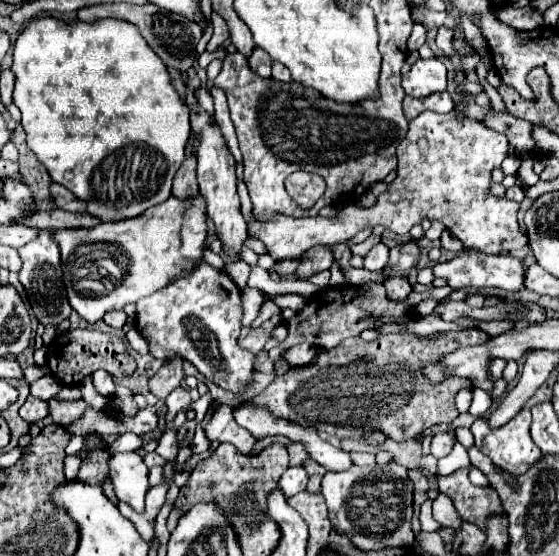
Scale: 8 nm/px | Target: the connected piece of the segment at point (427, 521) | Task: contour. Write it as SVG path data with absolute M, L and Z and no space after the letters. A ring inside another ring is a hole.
M427 499L423 505L421 505L421 515L419 515L419 521L421 521L421 531L439 531L441 529L441 525L431 517L431 499Z

